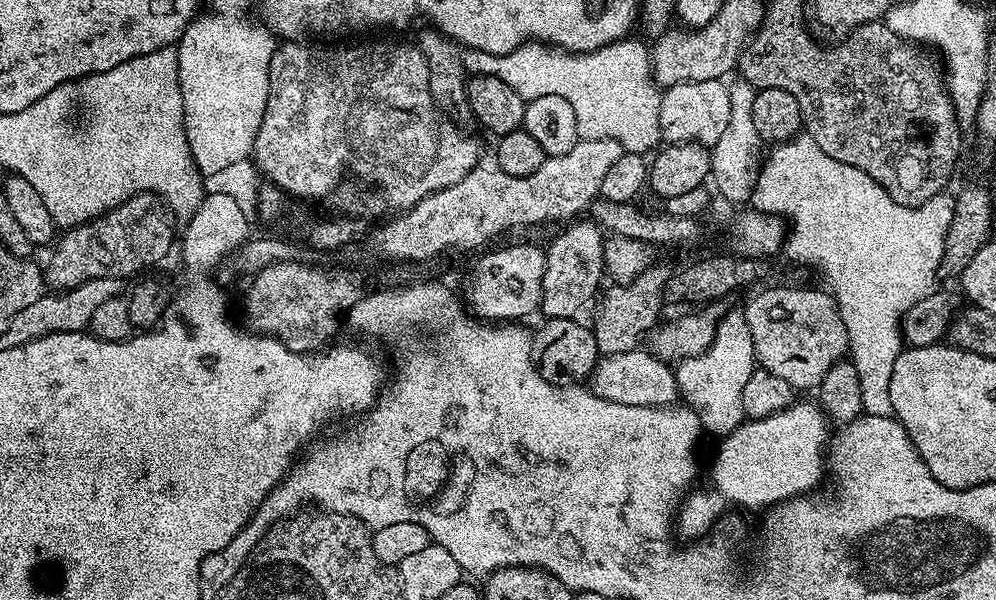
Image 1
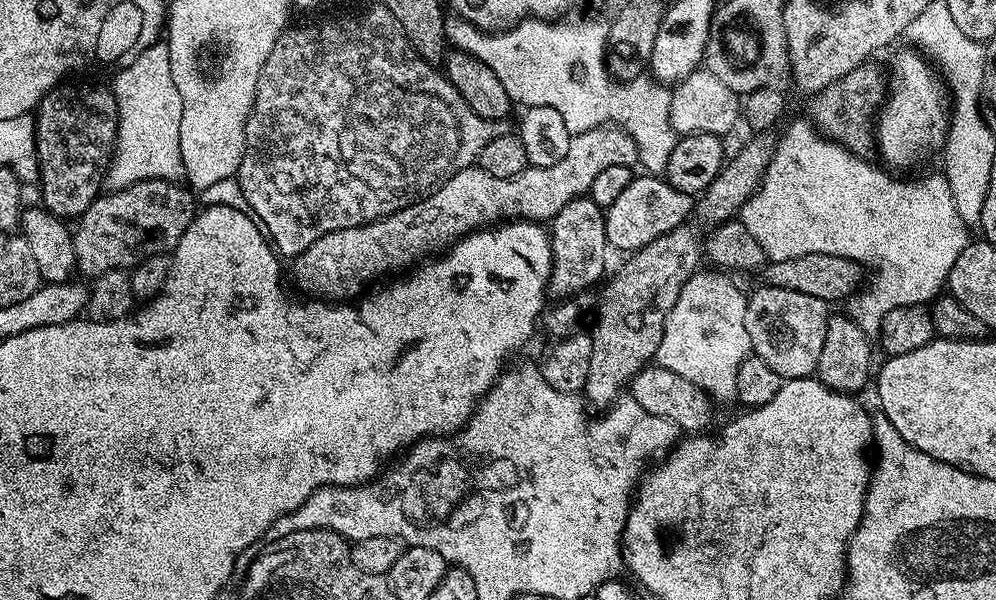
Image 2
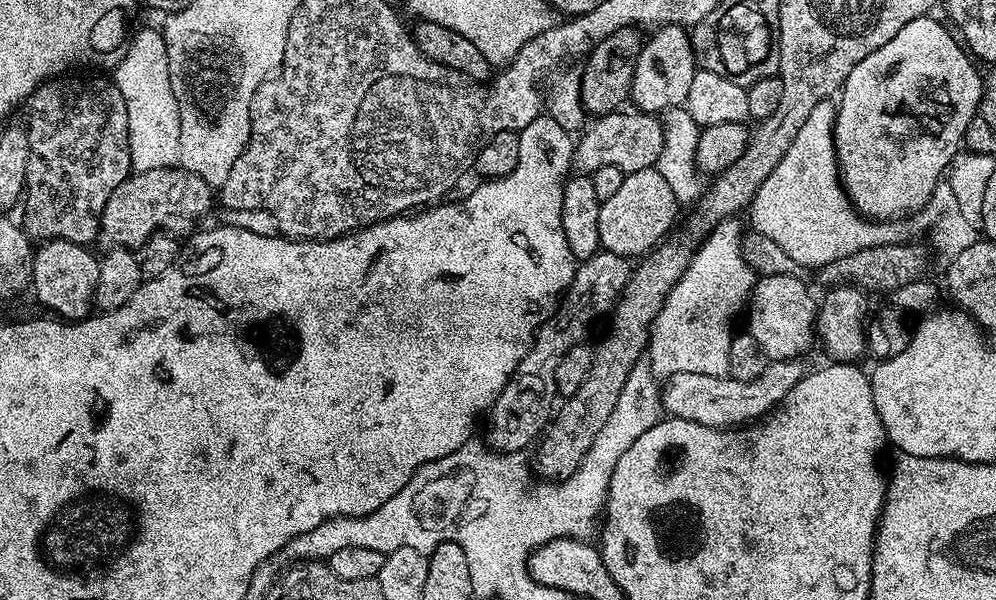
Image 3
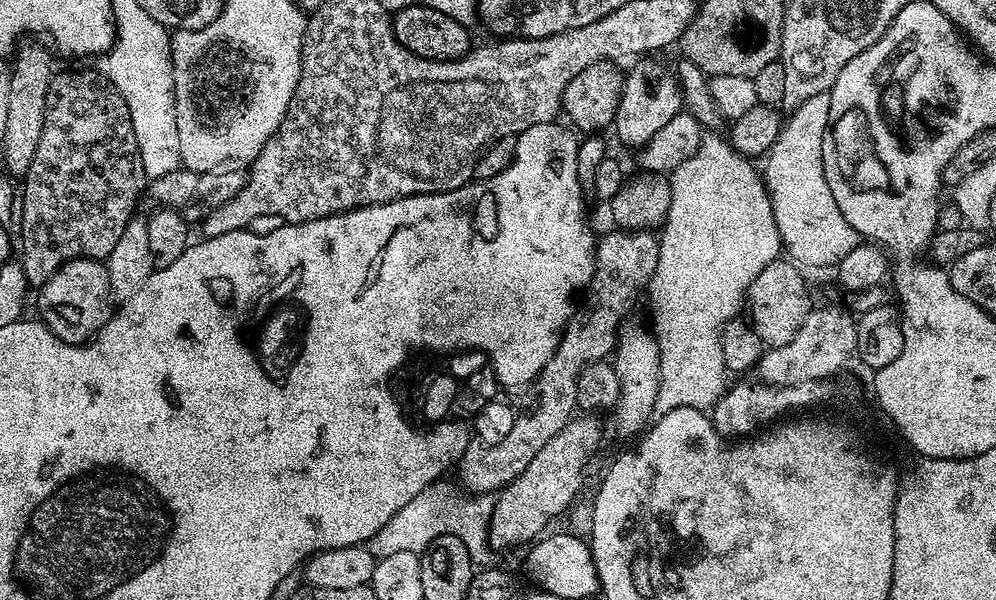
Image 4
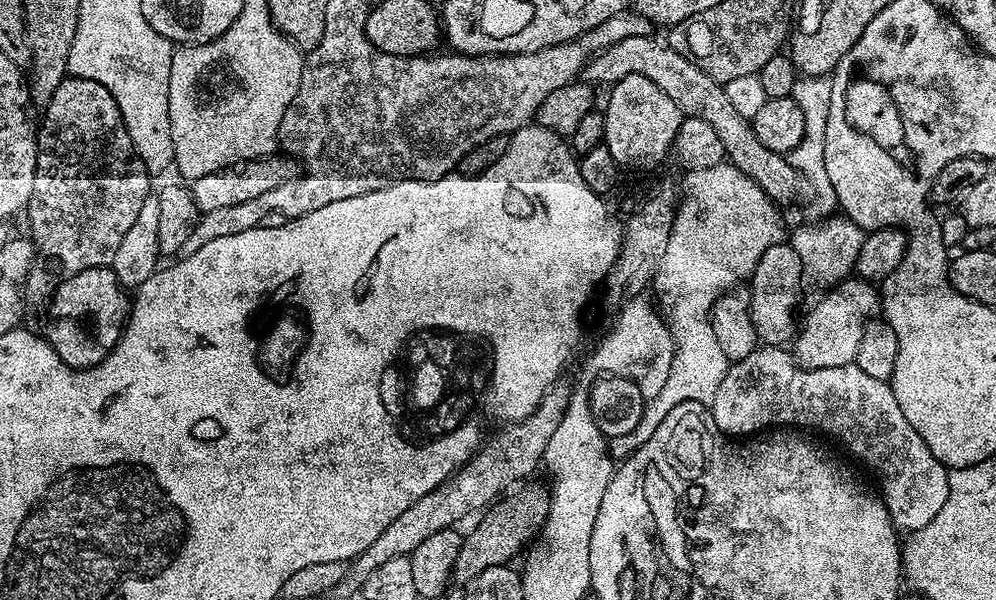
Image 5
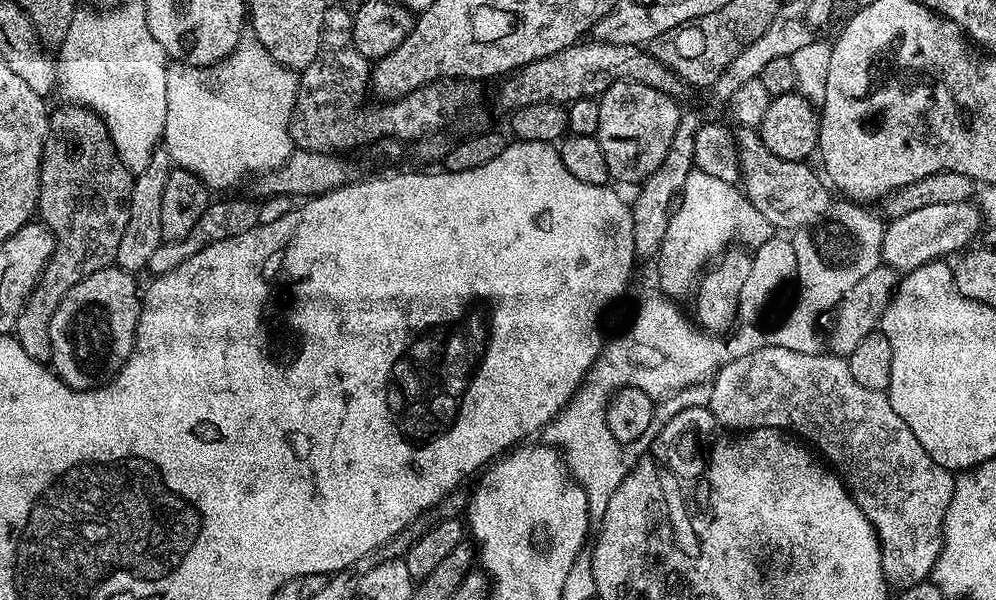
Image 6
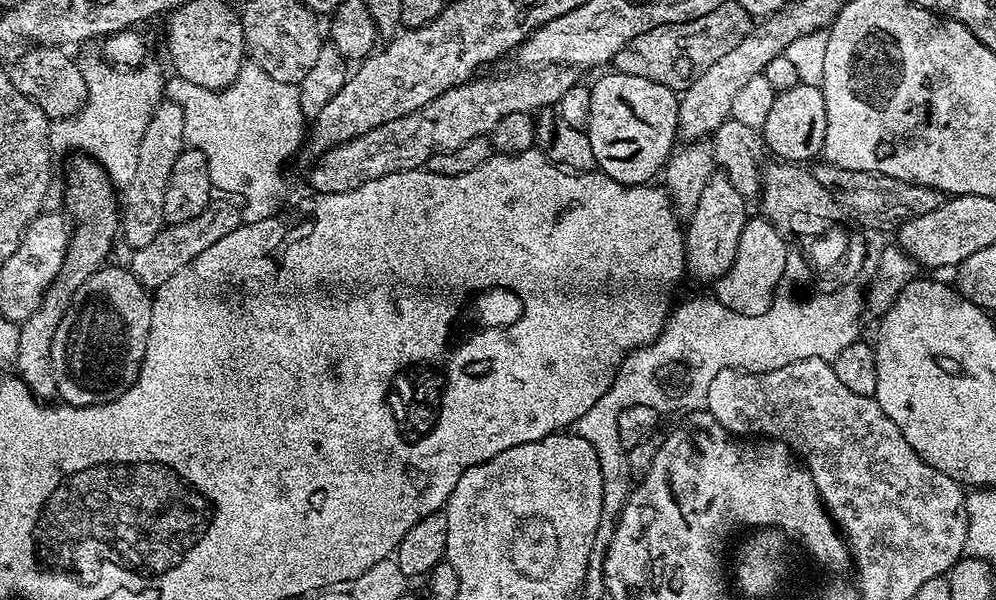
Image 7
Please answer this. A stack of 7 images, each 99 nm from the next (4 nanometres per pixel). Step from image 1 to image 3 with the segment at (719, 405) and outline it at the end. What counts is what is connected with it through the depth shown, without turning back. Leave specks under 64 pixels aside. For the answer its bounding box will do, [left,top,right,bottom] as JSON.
[646,219,754,378]

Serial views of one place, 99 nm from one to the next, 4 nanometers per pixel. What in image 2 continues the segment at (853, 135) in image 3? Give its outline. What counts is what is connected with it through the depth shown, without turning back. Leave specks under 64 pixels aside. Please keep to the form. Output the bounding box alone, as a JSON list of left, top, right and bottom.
[874,51,950,169]

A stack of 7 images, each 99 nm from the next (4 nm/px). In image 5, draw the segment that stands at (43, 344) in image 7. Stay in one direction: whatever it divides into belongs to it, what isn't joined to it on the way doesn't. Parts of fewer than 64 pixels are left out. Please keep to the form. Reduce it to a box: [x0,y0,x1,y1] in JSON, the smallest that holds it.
[24,76,150,309]

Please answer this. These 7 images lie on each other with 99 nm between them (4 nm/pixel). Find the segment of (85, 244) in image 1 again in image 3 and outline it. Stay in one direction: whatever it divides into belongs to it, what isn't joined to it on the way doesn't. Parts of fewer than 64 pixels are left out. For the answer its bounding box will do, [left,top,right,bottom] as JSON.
[99,166,214,250]

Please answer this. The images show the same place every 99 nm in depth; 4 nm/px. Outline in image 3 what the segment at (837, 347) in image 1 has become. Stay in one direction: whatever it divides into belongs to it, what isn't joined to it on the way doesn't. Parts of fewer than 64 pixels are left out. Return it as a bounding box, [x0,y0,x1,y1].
[746,275,818,361]

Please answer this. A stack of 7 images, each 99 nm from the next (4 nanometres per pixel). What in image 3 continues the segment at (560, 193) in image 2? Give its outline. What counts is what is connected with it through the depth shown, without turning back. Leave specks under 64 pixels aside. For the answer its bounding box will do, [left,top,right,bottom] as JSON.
[574,110,664,174]

